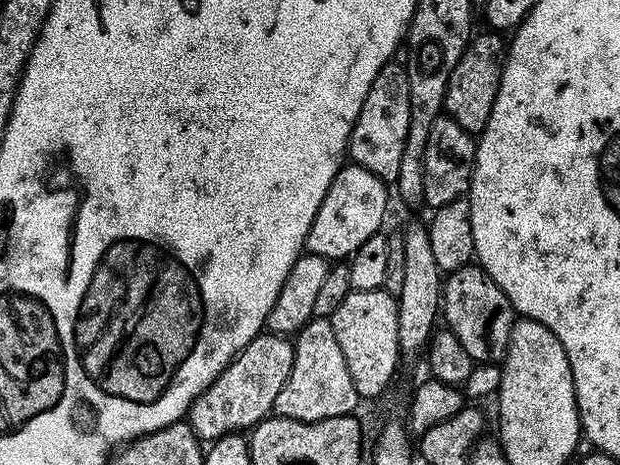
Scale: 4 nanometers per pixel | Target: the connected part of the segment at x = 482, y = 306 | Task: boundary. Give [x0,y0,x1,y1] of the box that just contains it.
[442,265,518,364]

